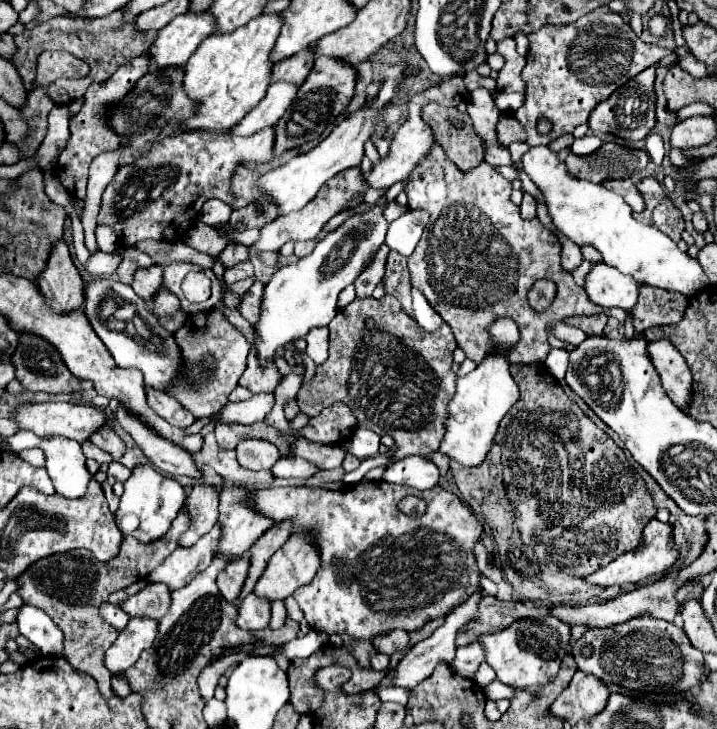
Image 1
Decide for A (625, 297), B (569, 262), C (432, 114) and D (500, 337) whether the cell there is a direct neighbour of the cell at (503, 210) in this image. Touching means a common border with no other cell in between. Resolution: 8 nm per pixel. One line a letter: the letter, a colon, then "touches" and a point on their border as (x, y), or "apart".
A: touches (603, 305)
B: touches (560, 254)
C: touches (454, 163)
D: touches (495, 341)

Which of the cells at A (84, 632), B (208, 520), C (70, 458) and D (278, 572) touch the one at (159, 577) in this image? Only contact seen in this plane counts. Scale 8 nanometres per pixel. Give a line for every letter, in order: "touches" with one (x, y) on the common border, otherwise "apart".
A: touches (161, 563)
B: touches (197, 539)
C: apart
D: apart

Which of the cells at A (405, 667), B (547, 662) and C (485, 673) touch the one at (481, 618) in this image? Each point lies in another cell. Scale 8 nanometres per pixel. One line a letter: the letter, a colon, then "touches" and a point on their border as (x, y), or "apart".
A: touches (467, 621)
B: touches (508, 625)
C: apart

